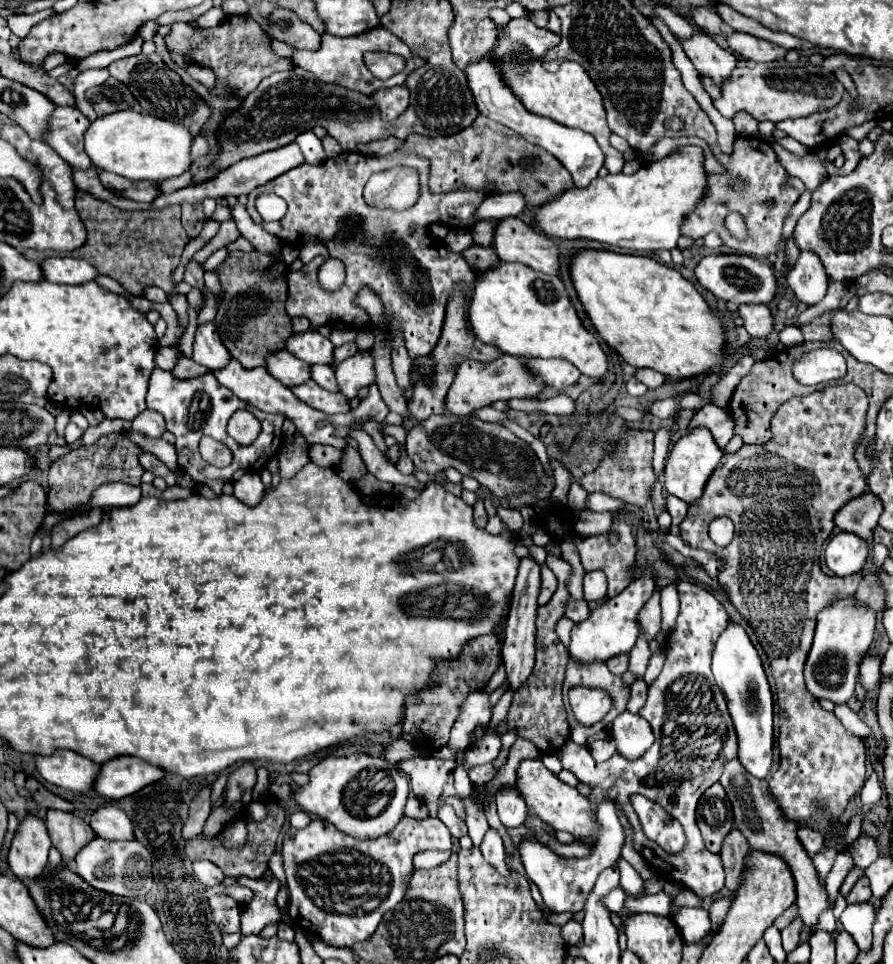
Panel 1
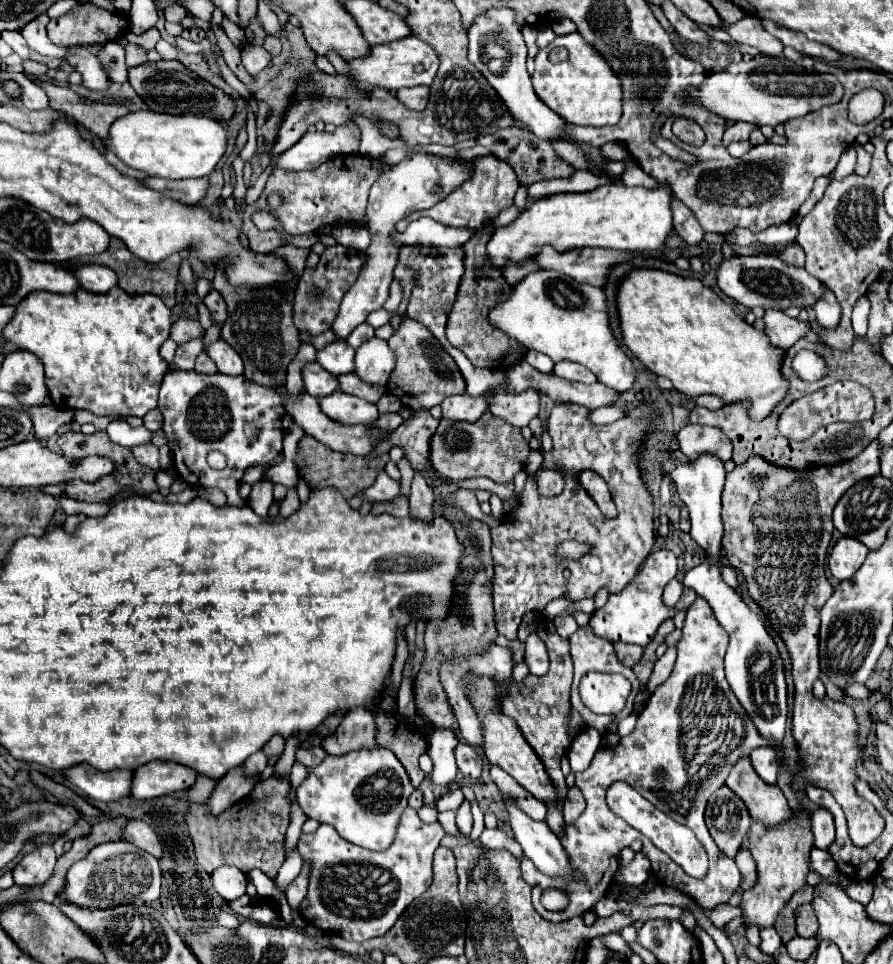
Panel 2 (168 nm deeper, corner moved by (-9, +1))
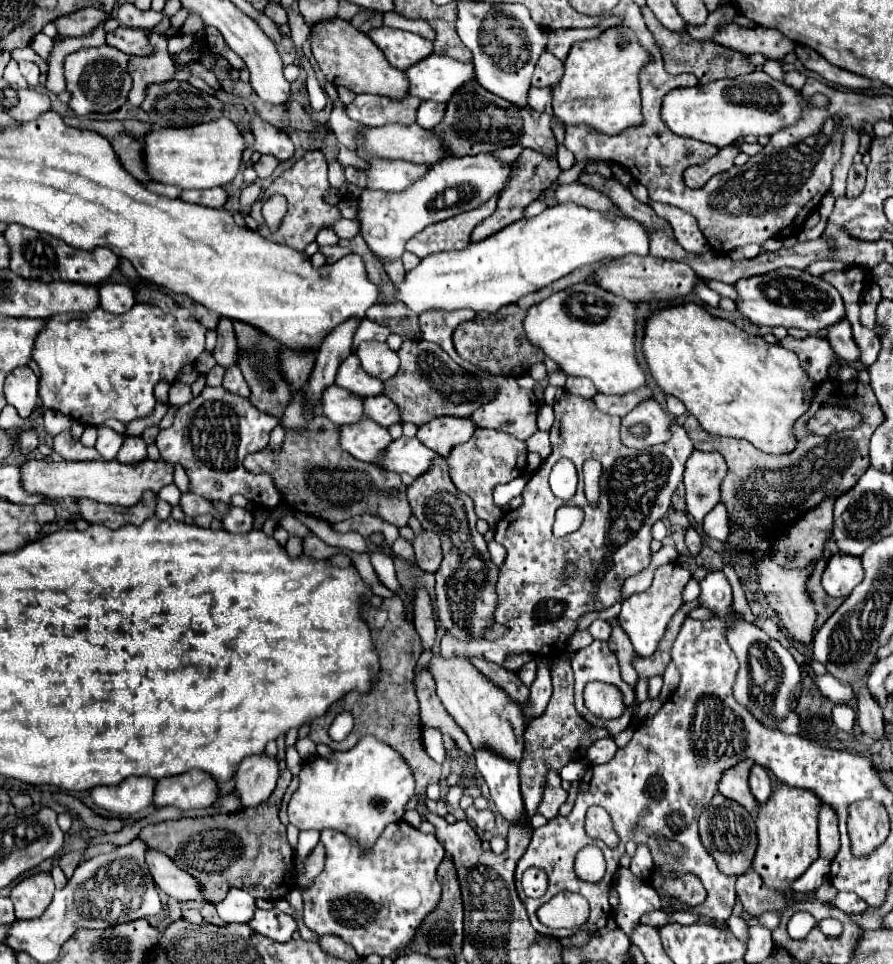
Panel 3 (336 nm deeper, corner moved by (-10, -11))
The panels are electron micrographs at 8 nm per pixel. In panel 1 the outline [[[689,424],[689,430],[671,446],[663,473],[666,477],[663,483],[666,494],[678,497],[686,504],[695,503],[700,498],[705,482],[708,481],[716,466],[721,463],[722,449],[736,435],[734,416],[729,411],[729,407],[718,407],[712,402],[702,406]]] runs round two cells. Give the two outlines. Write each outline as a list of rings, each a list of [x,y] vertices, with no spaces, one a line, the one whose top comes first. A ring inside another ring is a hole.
[[[712,402],[702,406],[702,409],[694,414],[689,424],[689,428],[707,427],[721,449],[724,449],[736,435],[734,416],[729,411],[729,407],[718,407]]]
[[[696,426],[695,428],[689,428],[669,450],[663,473],[664,477],[666,477],[663,489],[666,494],[678,497],[686,504],[695,503],[703,493],[705,482],[708,481],[716,466],[721,463],[722,457],[723,450],[718,446],[707,427]]]

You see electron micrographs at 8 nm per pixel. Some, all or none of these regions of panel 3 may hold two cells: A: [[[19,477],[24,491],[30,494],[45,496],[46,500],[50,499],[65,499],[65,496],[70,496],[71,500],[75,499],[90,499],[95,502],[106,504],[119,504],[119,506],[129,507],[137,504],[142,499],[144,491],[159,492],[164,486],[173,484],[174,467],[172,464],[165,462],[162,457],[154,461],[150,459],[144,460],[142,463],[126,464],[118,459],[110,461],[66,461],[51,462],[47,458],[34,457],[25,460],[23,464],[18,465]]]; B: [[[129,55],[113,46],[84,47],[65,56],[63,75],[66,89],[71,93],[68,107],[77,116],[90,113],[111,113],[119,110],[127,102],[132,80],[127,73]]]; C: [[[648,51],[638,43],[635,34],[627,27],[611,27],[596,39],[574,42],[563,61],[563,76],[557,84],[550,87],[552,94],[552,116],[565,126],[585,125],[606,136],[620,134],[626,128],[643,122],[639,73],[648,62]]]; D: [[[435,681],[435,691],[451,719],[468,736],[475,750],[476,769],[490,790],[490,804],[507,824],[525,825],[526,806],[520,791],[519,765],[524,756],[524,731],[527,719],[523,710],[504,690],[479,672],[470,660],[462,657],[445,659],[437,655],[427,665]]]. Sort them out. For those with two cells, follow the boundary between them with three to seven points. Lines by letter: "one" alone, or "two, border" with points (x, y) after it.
A: one
B: one
C: one
D: two, border (475, 751), (478, 748), (491, 749), (518, 766)

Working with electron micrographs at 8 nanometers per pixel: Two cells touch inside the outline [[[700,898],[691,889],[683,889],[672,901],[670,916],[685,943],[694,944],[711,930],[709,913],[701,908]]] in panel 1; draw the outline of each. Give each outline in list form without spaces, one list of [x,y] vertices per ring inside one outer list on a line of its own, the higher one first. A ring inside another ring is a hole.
[[[683,889],[680,891],[674,900],[672,901],[672,907],[670,908],[670,914],[675,912],[675,909],[679,909],[680,907],[696,907],[701,908],[700,898],[697,897],[691,889]]]
[[[680,907],[670,914],[672,921],[676,922],[676,928],[680,931],[680,935],[685,943],[694,944],[705,938],[711,930],[711,922],[709,921],[709,913],[706,909],[696,907]]]

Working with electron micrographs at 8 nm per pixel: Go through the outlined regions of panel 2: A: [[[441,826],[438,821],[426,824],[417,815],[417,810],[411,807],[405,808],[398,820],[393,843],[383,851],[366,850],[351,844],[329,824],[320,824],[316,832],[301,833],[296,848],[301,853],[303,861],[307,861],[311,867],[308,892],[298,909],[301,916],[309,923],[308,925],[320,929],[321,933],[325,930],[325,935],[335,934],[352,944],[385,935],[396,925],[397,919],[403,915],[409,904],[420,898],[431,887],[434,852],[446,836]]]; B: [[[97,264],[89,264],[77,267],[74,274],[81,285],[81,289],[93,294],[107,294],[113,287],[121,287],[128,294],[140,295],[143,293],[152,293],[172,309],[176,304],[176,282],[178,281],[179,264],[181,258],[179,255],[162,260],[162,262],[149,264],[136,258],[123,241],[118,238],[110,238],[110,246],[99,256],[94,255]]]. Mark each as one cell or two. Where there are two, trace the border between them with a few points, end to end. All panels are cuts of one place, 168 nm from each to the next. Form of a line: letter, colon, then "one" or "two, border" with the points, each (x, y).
A: one
B: two, border (97, 264), (107, 265), (115, 272), (118, 286)

